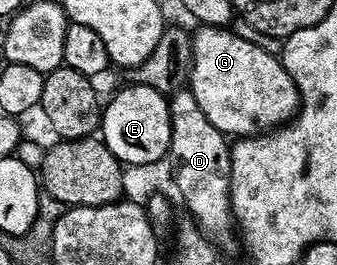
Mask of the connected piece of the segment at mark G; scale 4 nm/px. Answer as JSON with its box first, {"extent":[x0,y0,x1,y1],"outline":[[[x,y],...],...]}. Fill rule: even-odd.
{"extent":[190,25,300,136],"outline":[[[201,25],[200,31],[192,34],[192,72],[190,89],[194,100],[206,112],[206,120],[214,124],[226,136],[251,136],[257,132],[268,132],[289,121],[297,113],[300,91],[286,72],[279,57],[263,51],[258,44],[244,40],[231,29]]]}

